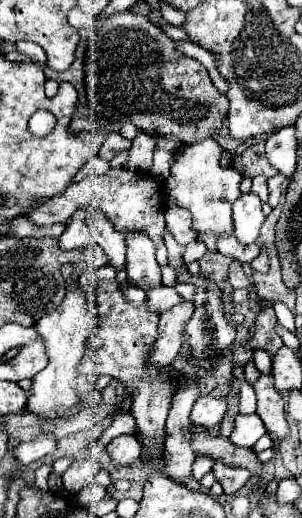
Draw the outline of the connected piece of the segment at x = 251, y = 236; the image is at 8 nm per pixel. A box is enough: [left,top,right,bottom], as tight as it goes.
[233,193,265,245]

